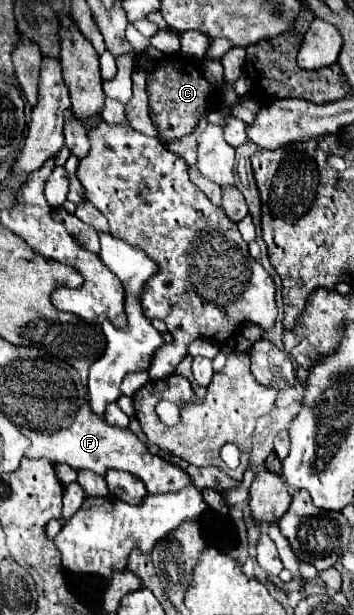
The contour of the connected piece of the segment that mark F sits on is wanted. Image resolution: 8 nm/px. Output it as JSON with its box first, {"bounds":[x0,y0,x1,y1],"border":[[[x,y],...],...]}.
{"bounds":[24,406,190,494],"border":[[[82,406],[80,412],[76,414],[72,426],[68,430],[60,430],[52,436],[44,436],[34,430],[24,430],[24,434],[30,438],[30,448],[28,448],[28,458],[38,460],[38,458],[48,458],[52,464],[68,464],[74,470],[92,470],[96,474],[104,474],[106,470],[122,470],[128,472],[136,478],[140,478],[150,494],[168,494],[168,492],[180,492],[184,486],[190,484],[190,478],[186,472],[182,472],[178,466],[152,456],[146,446],[126,428],[114,428],[108,426],[106,420],[96,418],[88,406]]]}

